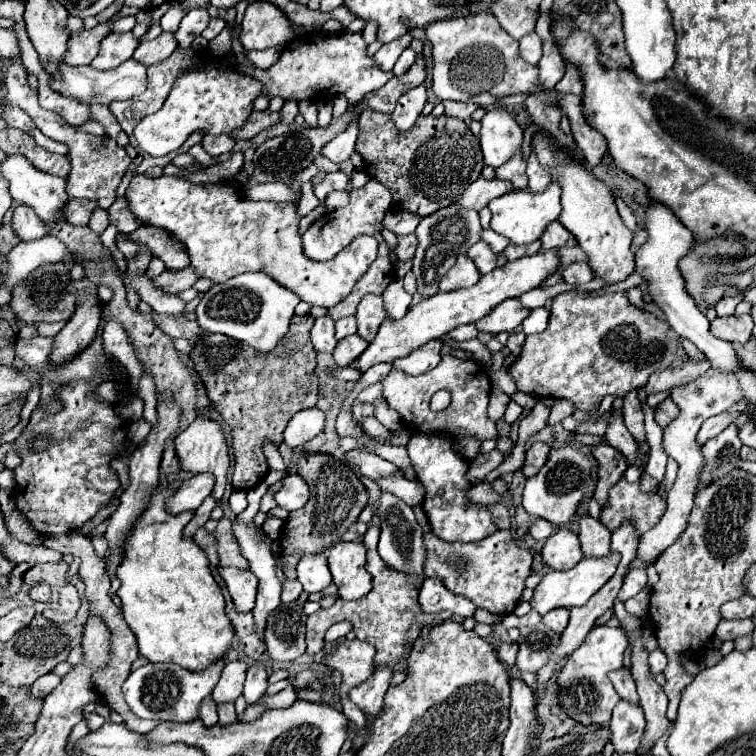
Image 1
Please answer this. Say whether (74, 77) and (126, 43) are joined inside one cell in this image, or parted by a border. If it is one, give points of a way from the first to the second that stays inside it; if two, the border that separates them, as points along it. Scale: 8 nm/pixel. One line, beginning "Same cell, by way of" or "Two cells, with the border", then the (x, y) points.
Two cells, with the border (91, 65), (91, 68), (98, 71), (112, 70), (120, 66), (125, 60), (133, 57)

